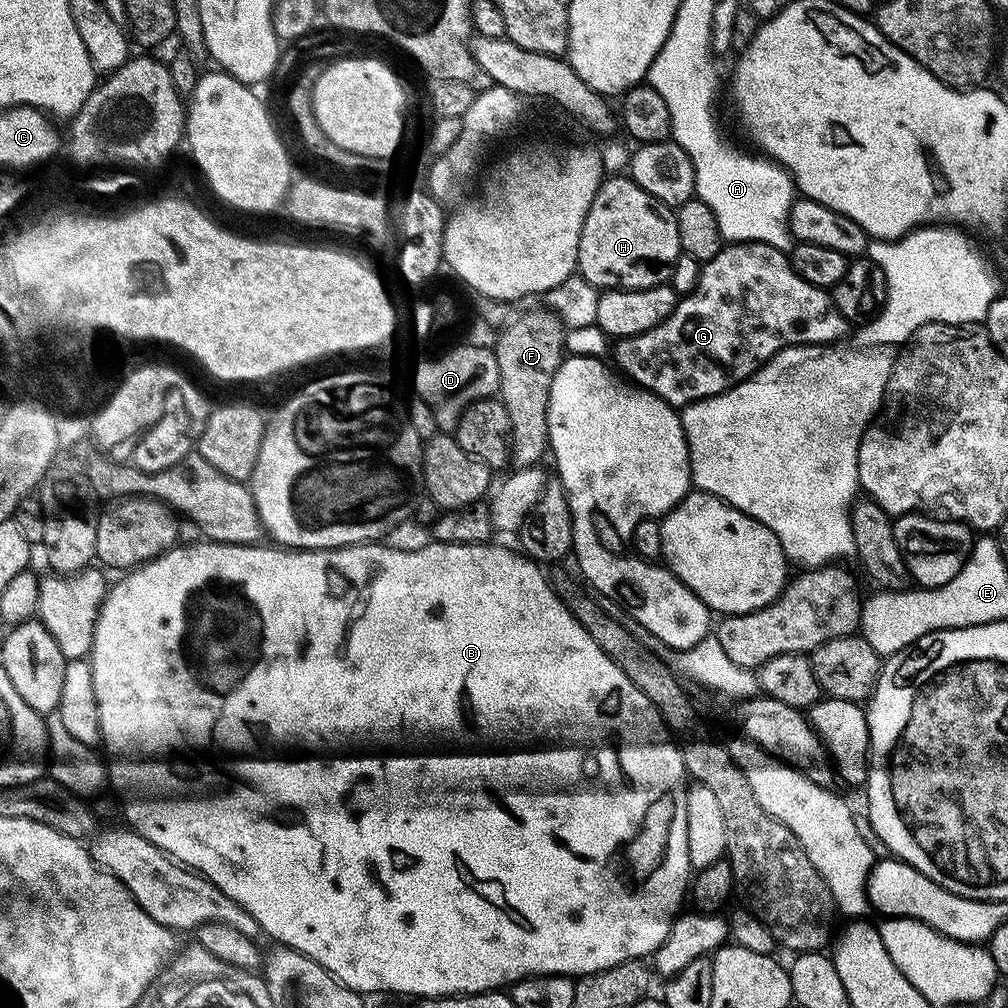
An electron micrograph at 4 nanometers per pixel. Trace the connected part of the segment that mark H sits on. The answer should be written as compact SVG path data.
M616 174L601 183L584 219L578 242L578 272L587 283L597 290L646 290L666 284L671 278L672 266L681 253L678 222L673 209L654 198L654 194L646 194L646 190L642 190L642 186L635 184L627 175Z

